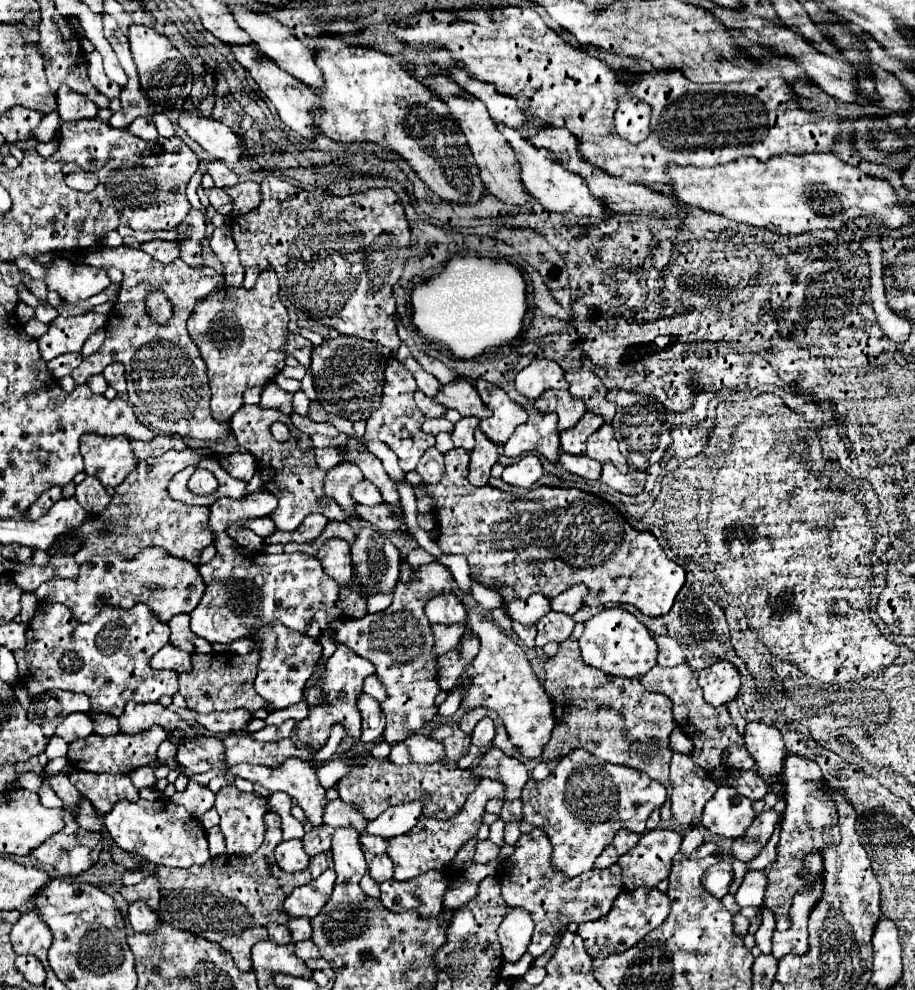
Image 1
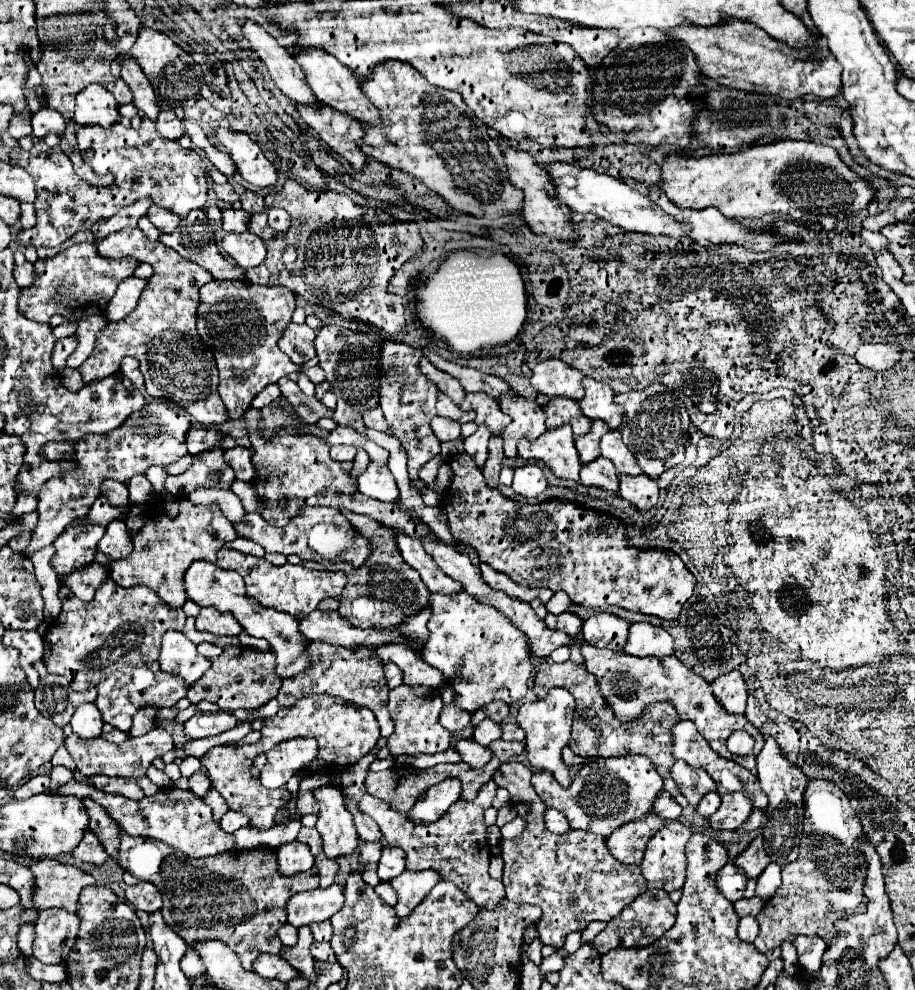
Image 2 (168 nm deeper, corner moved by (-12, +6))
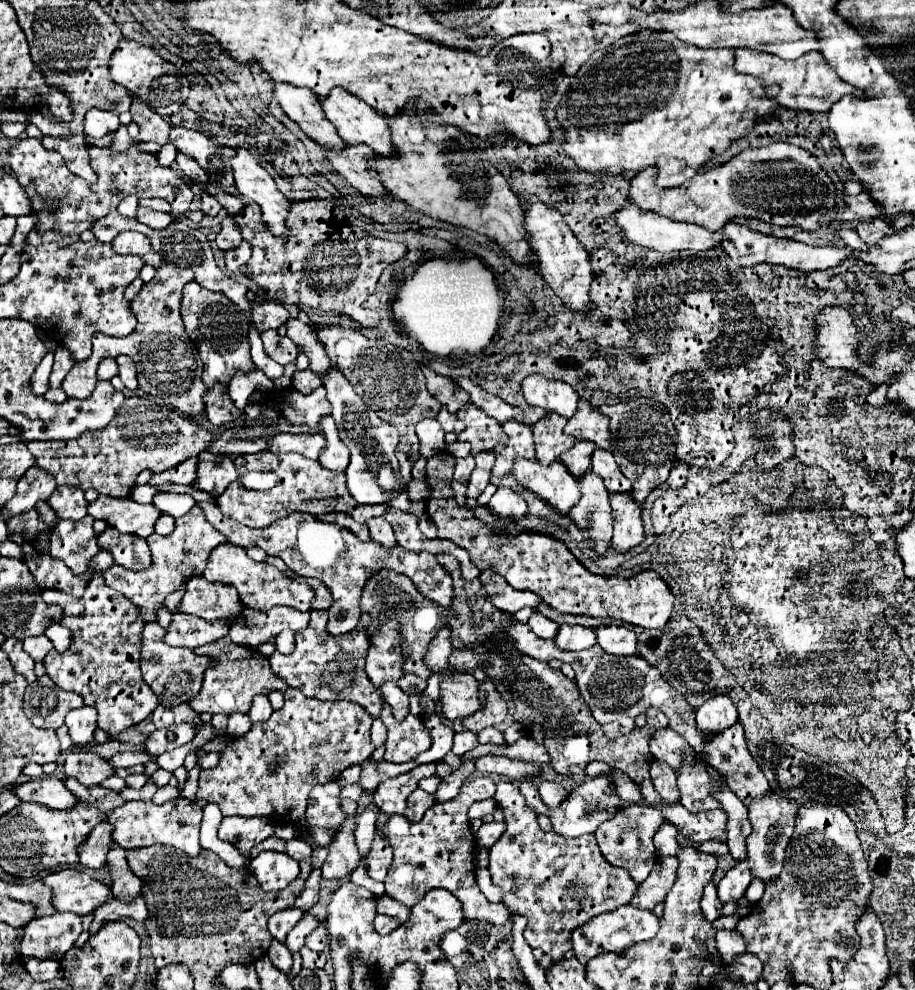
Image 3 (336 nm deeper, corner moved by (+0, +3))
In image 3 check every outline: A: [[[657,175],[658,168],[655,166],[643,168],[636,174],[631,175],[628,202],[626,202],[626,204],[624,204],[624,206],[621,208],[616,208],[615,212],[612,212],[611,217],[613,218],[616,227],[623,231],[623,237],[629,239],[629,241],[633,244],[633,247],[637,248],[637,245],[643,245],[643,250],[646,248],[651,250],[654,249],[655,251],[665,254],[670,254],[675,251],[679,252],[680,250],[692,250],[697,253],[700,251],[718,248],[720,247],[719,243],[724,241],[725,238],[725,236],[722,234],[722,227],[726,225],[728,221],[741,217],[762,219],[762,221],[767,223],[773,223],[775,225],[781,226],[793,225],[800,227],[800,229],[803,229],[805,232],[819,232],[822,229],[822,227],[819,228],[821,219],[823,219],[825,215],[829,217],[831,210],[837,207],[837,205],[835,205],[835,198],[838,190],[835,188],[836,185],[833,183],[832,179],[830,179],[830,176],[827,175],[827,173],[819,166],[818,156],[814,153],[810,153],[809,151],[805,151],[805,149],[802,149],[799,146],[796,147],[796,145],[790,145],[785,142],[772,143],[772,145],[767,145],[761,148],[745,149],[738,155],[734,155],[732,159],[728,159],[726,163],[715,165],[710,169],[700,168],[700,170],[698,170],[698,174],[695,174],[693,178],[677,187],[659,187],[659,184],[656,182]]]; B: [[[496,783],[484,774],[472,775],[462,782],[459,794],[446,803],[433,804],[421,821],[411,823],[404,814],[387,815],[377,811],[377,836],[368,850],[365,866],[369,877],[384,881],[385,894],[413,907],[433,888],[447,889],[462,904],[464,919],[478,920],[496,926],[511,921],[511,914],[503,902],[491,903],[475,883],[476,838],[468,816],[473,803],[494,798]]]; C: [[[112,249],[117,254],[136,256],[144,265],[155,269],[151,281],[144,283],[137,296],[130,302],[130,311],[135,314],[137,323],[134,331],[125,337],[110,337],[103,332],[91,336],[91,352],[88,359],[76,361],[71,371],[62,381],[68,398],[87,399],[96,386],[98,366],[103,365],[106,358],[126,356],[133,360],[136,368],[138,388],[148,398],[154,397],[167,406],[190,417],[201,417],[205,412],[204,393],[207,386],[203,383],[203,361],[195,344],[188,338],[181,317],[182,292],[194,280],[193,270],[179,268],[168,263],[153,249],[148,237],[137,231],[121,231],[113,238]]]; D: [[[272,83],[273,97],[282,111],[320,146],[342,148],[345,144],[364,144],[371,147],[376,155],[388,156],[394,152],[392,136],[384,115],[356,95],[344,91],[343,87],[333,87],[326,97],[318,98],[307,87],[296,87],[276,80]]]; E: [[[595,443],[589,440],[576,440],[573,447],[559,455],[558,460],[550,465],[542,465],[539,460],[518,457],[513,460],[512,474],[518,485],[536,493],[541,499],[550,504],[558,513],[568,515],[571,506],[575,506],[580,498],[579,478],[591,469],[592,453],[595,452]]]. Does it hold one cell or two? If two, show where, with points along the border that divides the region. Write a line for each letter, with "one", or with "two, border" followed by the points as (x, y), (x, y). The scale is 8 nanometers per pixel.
A: two, border (628, 202), (672, 220), (721, 230)
B: two, border (377, 835), (379, 834), (390, 845), (393, 856), (384, 880)
C: one
D: two, border (318, 98), (318, 104), (322, 108), (324, 116), (334, 127), (338, 136), (346, 143)
E: two, border (558, 460), (566, 466), (566, 470), (577, 480)

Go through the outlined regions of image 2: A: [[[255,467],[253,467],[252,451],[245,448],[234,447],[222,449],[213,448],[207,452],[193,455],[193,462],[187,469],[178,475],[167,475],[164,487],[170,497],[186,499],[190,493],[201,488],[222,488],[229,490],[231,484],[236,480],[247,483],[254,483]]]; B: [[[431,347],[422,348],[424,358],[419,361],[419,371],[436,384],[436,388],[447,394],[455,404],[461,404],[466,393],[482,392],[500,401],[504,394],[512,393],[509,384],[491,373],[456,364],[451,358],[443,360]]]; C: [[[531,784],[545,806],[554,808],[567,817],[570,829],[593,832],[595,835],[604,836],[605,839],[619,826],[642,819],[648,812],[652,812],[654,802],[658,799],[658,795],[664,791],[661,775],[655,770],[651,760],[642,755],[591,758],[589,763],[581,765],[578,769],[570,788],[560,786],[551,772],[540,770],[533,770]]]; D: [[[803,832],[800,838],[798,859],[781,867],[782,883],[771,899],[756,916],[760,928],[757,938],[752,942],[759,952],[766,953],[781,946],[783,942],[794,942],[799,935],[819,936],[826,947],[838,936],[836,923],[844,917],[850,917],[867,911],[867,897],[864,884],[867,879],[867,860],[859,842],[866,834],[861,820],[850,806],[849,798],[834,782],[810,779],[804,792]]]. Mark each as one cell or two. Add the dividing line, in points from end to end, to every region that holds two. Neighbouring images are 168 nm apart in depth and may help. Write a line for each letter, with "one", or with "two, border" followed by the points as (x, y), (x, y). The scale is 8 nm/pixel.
A: two, border (224, 449), (223, 459), (231, 468), (236, 479)
B: two, border (424, 357), (439, 369), (452, 375), (466, 392)
C: one
D: one

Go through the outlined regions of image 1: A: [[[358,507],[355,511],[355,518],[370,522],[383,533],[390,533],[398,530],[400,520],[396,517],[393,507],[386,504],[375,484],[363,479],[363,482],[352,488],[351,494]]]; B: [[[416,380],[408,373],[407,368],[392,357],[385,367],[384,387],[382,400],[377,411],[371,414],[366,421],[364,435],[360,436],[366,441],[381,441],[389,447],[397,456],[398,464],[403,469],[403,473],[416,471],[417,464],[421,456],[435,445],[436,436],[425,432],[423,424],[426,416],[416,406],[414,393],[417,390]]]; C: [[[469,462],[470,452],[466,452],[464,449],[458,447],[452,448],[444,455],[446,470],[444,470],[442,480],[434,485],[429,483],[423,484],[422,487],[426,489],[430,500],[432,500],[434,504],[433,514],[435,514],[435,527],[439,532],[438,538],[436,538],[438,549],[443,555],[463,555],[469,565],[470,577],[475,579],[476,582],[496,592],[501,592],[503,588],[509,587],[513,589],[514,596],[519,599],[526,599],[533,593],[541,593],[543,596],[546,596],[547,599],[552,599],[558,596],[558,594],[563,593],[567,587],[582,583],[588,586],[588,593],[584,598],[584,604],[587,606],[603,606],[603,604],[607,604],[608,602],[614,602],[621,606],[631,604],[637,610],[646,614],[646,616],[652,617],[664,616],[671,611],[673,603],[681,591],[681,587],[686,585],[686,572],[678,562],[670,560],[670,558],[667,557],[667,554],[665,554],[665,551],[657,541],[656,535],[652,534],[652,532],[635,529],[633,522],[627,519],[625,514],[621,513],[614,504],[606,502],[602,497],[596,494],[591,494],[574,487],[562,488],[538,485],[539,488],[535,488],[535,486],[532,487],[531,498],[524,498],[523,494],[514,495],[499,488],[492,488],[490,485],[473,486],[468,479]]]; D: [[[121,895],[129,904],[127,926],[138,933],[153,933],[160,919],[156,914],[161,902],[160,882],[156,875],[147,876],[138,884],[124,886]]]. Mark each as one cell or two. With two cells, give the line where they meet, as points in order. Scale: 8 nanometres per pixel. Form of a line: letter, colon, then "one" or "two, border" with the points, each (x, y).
A: two, border (383, 500), (376, 505), (358, 505)
B: one
C: one
D: two, border (129, 902), (142, 900), (155, 911)

